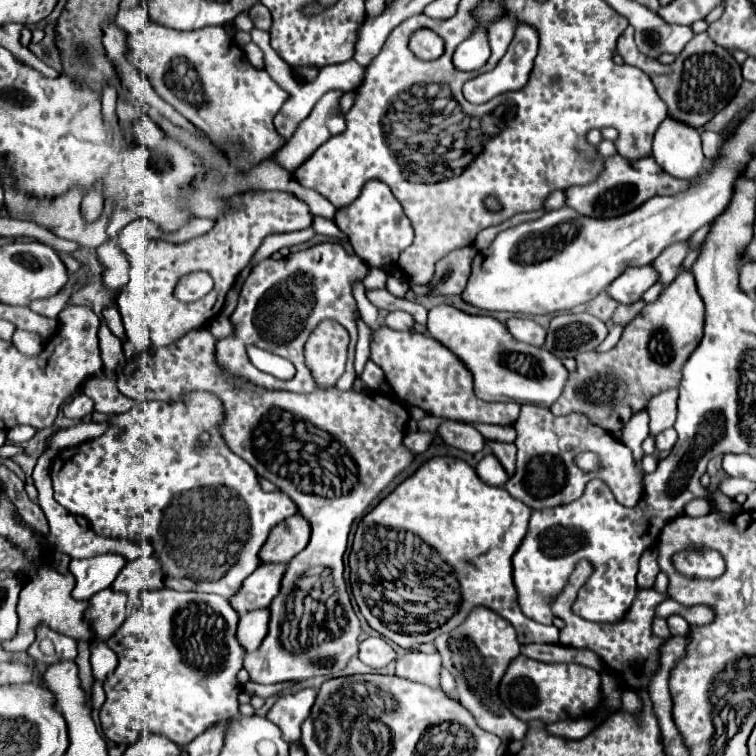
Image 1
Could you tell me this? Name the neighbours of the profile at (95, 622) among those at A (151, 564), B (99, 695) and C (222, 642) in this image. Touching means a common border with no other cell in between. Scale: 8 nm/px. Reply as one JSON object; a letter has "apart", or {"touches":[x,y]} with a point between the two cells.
{"A":{"touches":[119,591]},"B":"apart","C":{"touches":[116,630]}}

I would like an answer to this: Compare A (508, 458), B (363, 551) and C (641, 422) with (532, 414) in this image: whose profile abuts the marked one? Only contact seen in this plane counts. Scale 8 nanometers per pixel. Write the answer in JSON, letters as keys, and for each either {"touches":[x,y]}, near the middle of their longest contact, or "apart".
{"A":{"touches":[515,458]},"B":{"touches":[517,499]},"C":{"touches":[630,450]}}

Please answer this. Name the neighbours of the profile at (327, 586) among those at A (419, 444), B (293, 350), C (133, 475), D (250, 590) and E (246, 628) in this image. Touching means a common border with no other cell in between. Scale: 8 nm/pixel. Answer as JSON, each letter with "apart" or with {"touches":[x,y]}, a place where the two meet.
{"A":{"touches":[406,447]},"B":{"touches":[305,362]},"C":{"touches":[183,399]},"D":{"touches":[279,586]},"E":{"touches":[266,632]}}

